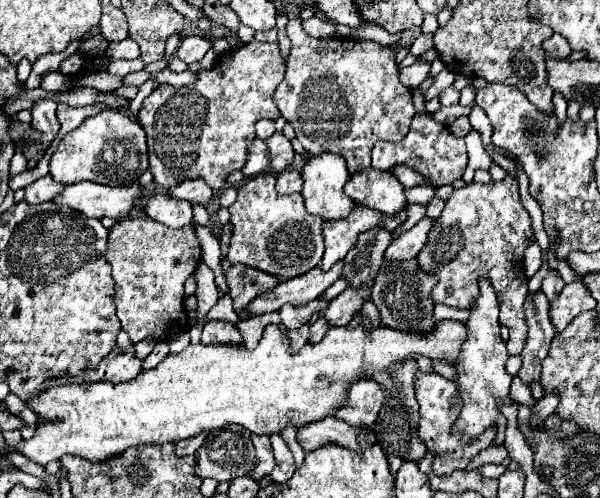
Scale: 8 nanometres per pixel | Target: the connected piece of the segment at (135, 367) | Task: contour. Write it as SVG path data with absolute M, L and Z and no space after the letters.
M116 346L104 360L102 364L98 364L98 368L94 370L86 370L82 374L84 382L92 382L92 380L112 380L112 382L122 382L122 380L132 380L134 376L138 376L142 372L142 360L136 358L134 348L126 348L122 350L120 346Z

